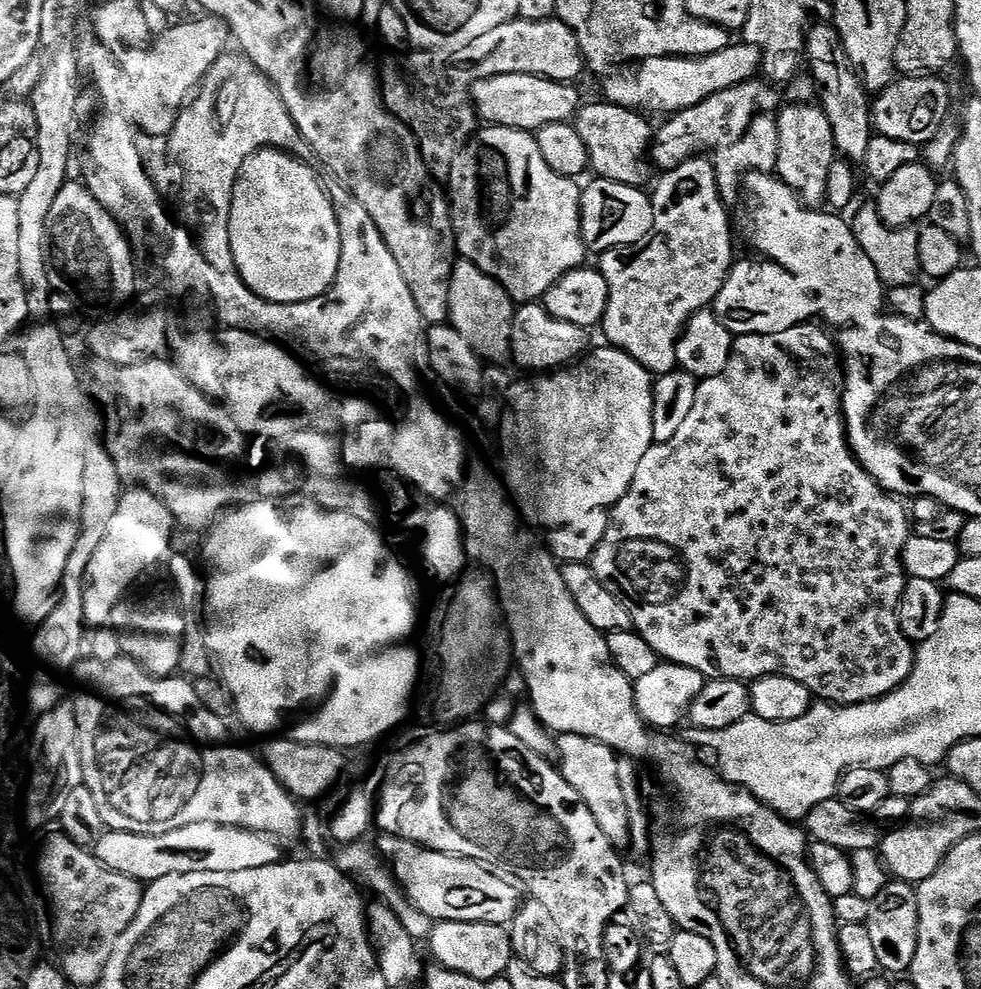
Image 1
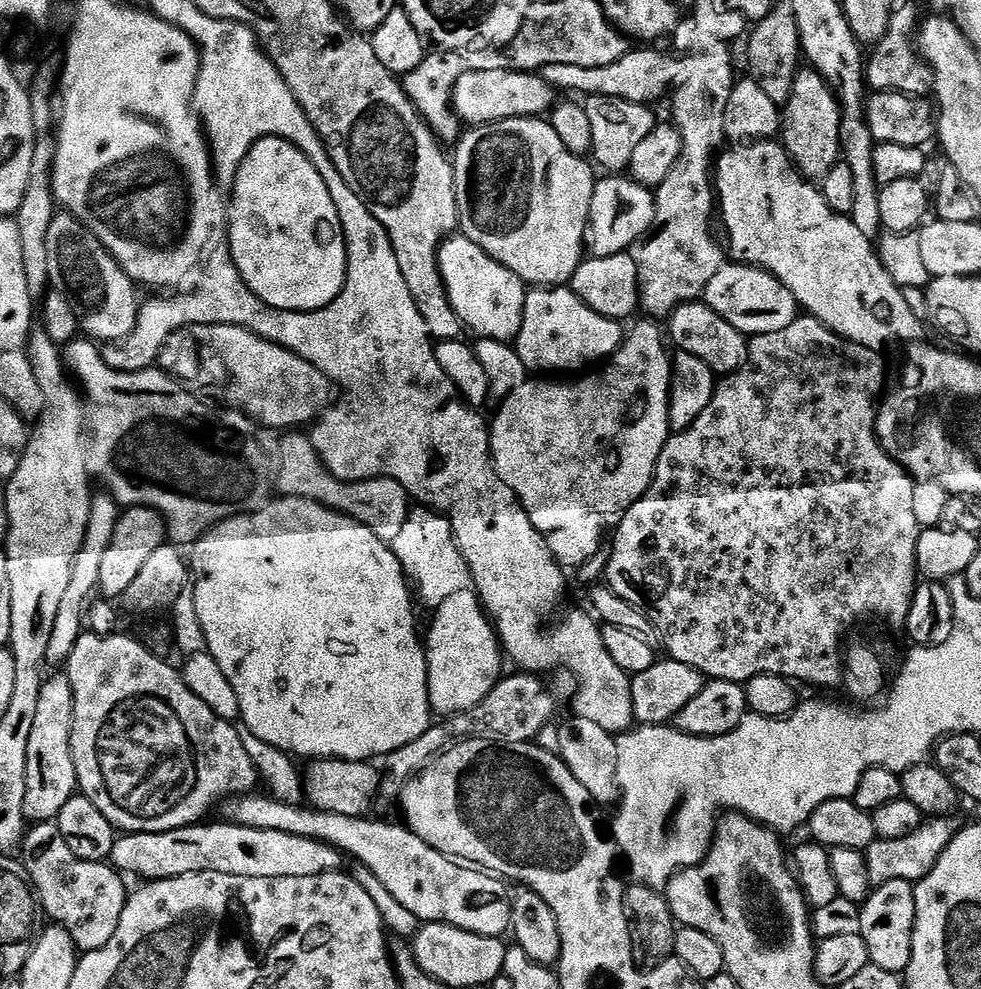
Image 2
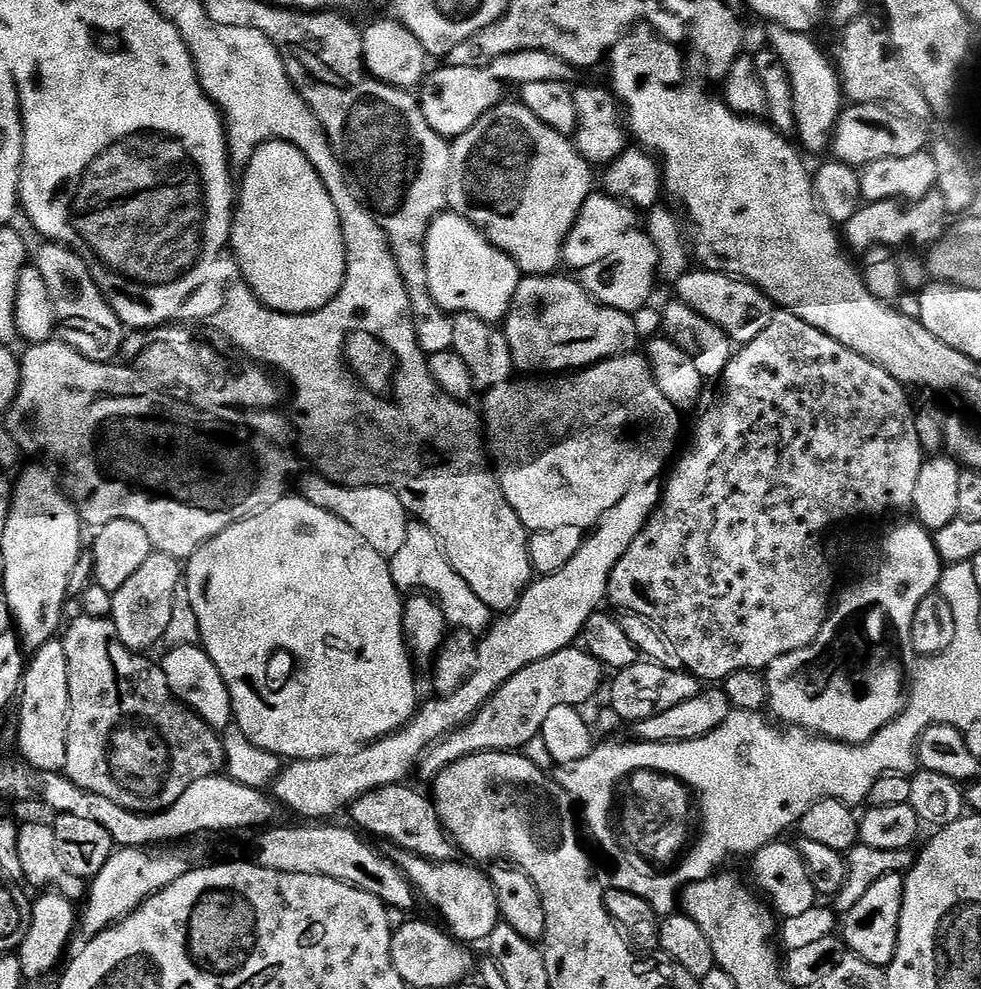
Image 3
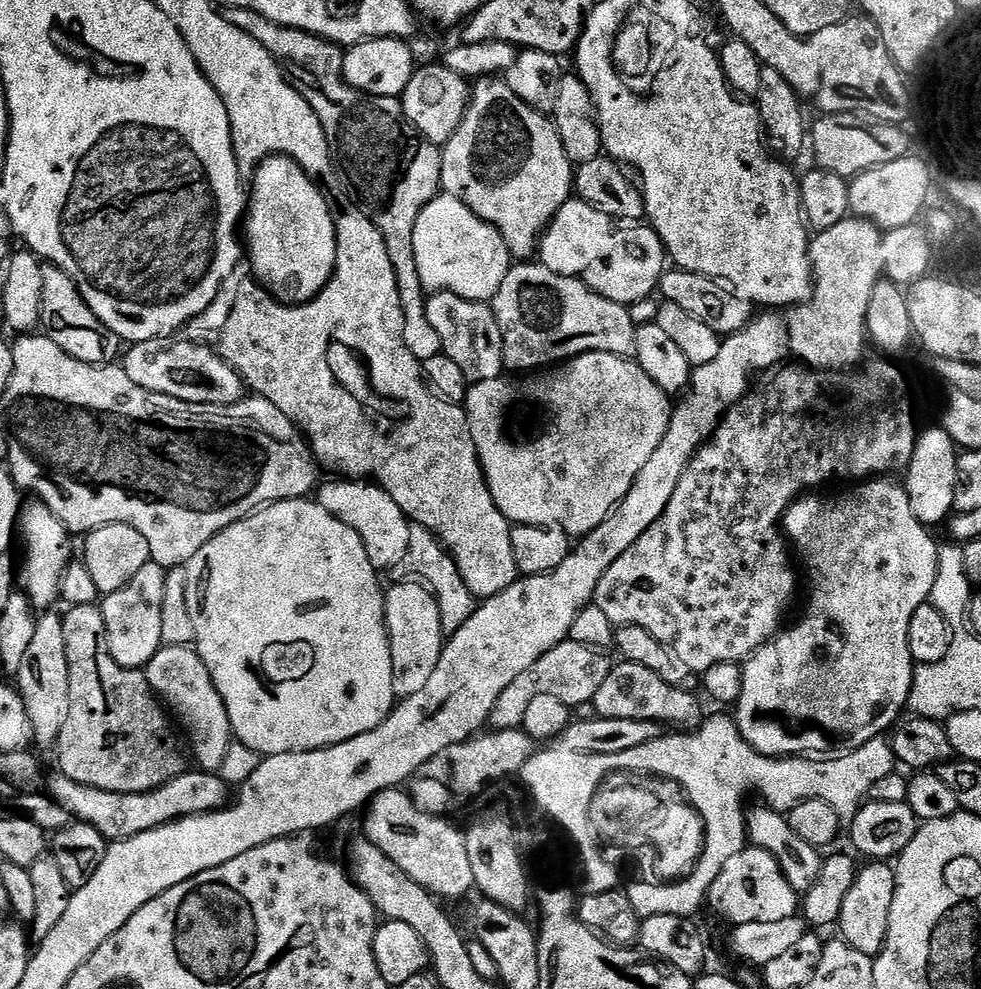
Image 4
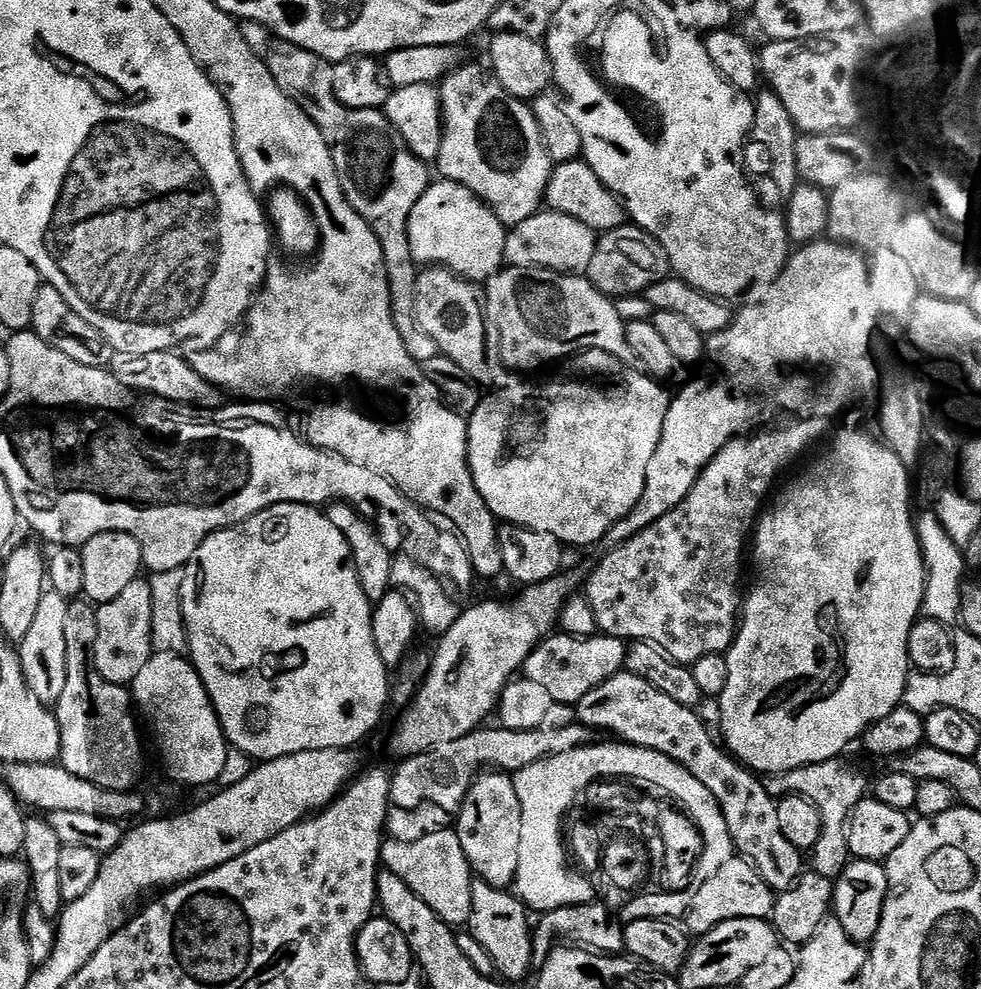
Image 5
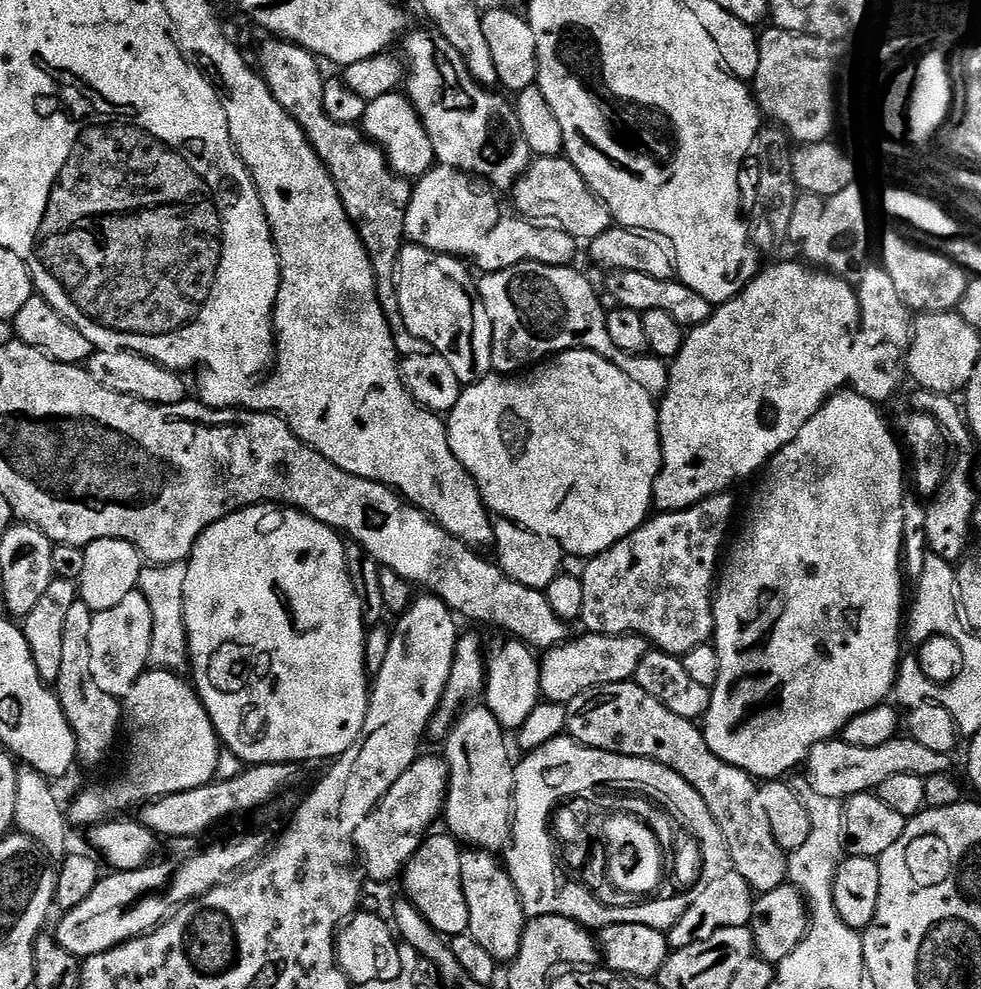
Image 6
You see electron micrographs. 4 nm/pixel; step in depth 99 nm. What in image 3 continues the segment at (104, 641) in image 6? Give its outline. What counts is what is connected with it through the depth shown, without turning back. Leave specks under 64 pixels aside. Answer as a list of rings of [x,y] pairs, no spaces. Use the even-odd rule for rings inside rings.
[[[153,552],[146,562],[130,574],[130,579],[112,593],[112,625],[118,637],[133,652],[143,653],[144,648],[152,648],[168,634],[170,618],[177,615],[176,591],[182,588],[182,564],[165,552]]]

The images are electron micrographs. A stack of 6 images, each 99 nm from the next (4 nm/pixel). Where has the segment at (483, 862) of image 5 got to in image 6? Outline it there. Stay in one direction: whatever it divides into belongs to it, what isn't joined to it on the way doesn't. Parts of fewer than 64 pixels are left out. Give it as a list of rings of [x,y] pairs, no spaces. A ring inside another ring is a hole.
[[[468,706],[456,717],[456,723],[443,741],[443,755],[448,761],[448,799],[442,813],[448,819],[447,831],[460,841],[461,845],[471,846],[481,852],[500,854],[511,845],[512,823],[516,807],[516,770],[514,759],[508,753],[508,744],[504,741],[506,729],[494,718],[486,706],[472,708]]]

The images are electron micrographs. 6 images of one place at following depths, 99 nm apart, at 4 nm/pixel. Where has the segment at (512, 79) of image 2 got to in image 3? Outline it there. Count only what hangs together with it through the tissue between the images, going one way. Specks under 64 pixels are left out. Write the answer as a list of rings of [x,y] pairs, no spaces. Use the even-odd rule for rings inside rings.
[[[442,66],[437,72],[427,73],[418,92],[420,109],[432,129],[442,137],[455,138],[466,134],[490,109],[505,99],[505,85],[494,74],[470,66]]]

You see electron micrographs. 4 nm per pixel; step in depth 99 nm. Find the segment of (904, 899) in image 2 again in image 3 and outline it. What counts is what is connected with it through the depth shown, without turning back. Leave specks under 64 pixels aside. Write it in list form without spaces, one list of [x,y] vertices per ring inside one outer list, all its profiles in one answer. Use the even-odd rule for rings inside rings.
[[[900,874],[878,878],[878,882],[858,898],[858,906],[851,908],[842,920],[842,939],[855,959],[864,960],[881,970],[887,969],[898,950],[903,901],[904,876]]]

